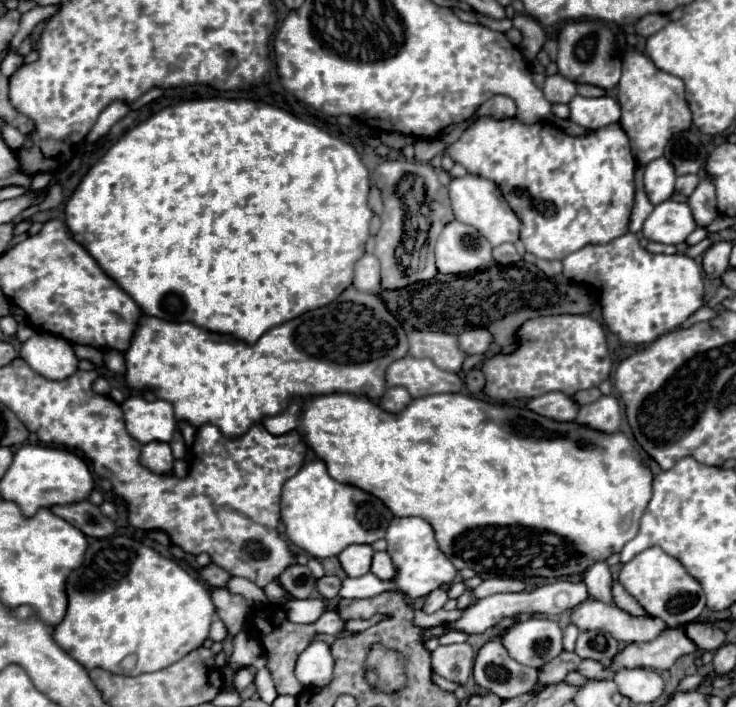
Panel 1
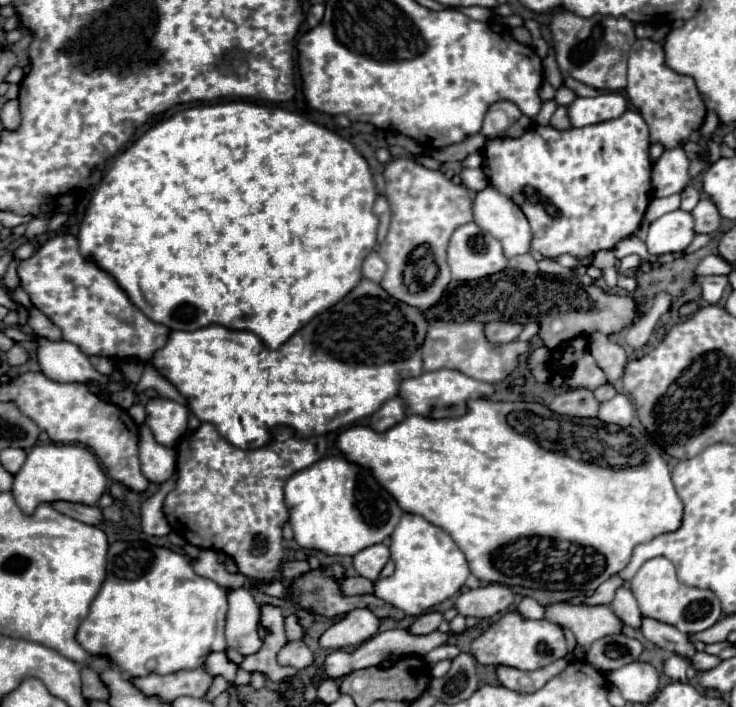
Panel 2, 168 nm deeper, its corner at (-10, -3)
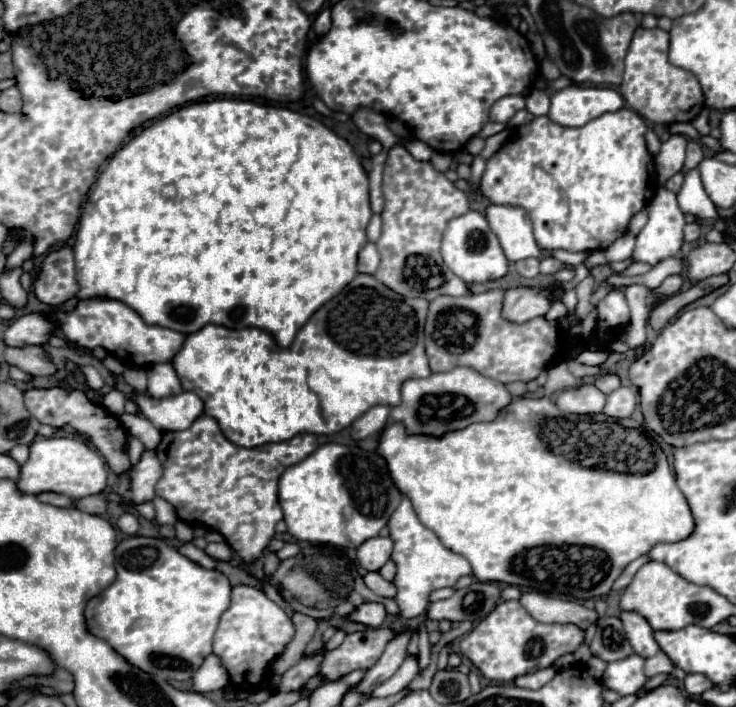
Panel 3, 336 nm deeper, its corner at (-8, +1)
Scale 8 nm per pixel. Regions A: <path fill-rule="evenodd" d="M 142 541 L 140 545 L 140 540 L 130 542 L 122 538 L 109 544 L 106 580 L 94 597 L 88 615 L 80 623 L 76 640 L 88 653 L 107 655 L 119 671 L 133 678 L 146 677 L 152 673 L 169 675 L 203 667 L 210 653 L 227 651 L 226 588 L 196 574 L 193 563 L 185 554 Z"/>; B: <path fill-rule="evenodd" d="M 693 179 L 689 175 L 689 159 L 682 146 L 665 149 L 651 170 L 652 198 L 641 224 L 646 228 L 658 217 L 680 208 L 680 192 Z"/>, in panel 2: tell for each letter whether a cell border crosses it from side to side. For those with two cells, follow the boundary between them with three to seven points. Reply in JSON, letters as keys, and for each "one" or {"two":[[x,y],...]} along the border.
{"A":"one","B":{"two":[[679,194],[665,196],[652,197]]}}

